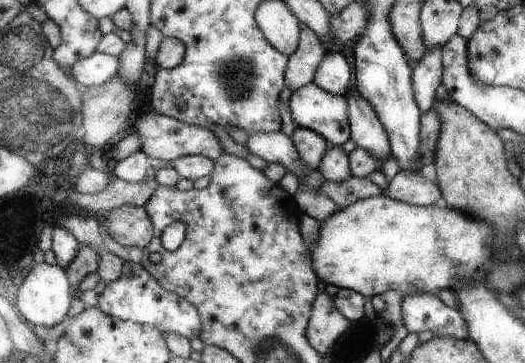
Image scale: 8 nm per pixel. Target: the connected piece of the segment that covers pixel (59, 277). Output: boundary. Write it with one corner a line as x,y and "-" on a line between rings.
45,261
35,265
24,279
17,291
16,310
22,319
32,325
54,327
62,323
70,311
70,303
75,298
72,282
68,272
58,265
50,265

